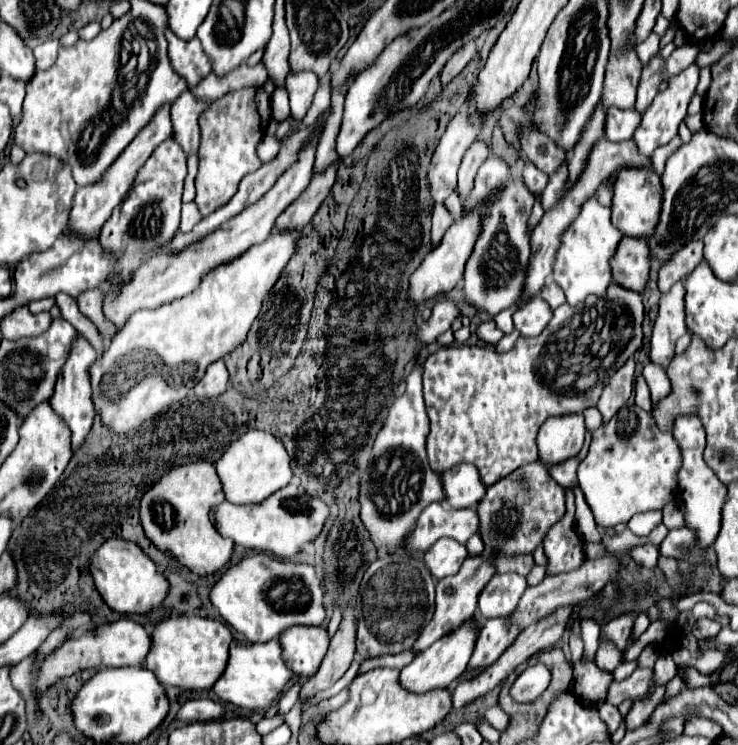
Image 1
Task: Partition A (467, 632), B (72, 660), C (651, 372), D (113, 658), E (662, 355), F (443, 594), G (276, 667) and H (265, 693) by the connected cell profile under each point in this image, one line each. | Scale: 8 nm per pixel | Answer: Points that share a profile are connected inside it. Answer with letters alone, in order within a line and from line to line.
A
B D
C
E
F
G H

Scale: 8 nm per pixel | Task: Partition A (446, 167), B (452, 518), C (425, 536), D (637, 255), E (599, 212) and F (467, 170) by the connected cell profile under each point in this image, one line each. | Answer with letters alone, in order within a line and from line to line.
A
B C
D
E
F

